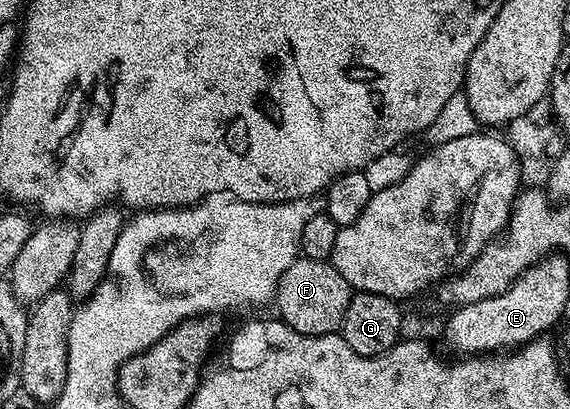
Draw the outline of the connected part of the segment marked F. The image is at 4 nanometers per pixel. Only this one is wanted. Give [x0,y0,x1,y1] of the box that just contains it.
[276,259,352,335]

